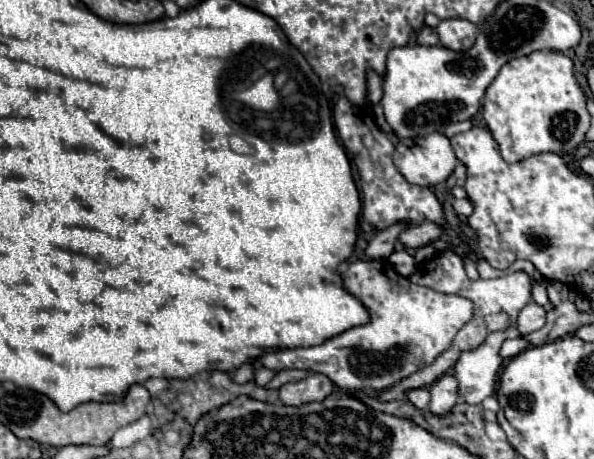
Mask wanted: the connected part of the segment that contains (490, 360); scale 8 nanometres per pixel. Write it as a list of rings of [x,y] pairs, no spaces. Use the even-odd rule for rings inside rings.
[[[516,327],[490,333],[478,349],[464,351],[458,357],[454,365],[454,377],[458,379],[458,395],[462,401],[474,405],[482,403],[494,393],[496,375],[502,365],[502,357],[498,355],[498,351],[506,339],[518,335],[520,333]]]

